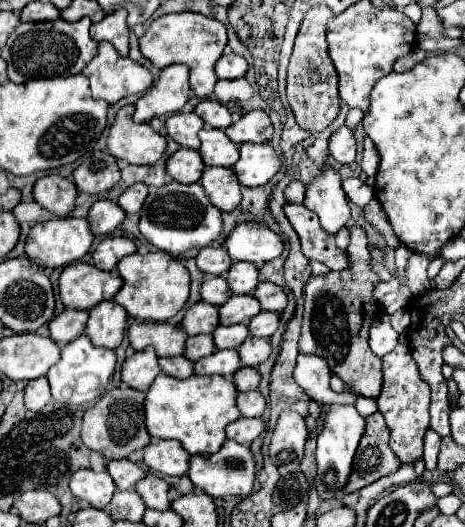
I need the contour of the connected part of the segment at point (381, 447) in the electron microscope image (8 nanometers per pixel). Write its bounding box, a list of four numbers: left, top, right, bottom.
[344,414,400,492]

